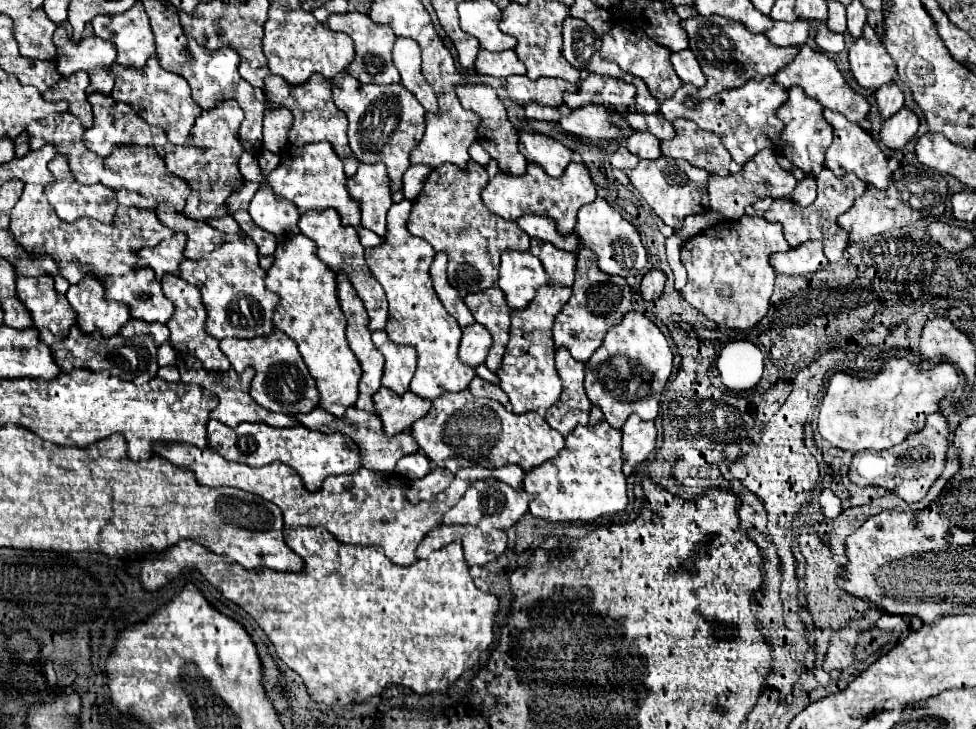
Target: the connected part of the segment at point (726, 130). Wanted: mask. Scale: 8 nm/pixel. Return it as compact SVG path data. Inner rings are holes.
M768 76L762 82L746 82L746 86L740 90L724 90L724 94L716 94L716 98L698 102L696 106L686 106L684 102L688 100L696 100L696 88L684 84L672 98L668 98L668 102L660 104L662 116L668 122L674 122L676 118L688 118L694 120L700 128L714 132L720 136L732 160L738 164L748 162L762 148L774 148L780 140L784 122L776 116L776 112L788 100L788 92L774 80L774 76Z

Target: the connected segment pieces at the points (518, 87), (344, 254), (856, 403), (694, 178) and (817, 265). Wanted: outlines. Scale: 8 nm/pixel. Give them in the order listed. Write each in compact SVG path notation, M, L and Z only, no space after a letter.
M508 76L506 90L508 98L520 106L528 102L540 102L546 106L560 106L564 92L570 84L562 78L538 78L530 80L528 76Z
M328 208L324 212L306 212L300 218L300 230L304 236L312 238L318 244L318 254L320 260L330 268L330 270L344 270L356 290L356 294L360 296L360 300L364 302L364 308L370 316L368 322L368 330L376 332L376 330L384 330L386 320L388 320L388 308L386 308L386 298L384 298L384 290L380 290L380 284L376 282L376 278L372 278L368 274L368 268L364 266L364 248L358 240L358 232L352 226L344 226L338 212Z
M892 356L886 360L882 370L872 378L858 378L846 372L836 372L830 378L828 390L824 394L818 432L832 446L846 452L860 450L884 450L894 444L904 442L912 432L918 432L926 424L926 416L940 408L940 402L954 394L958 386L958 370L940 362L930 370L920 370L906 356Z
M660 156L656 160L640 160L634 170L626 170L632 186L644 196L648 206L664 220L664 224L674 230L682 228L682 222L690 214L700 214L708 210L708 172L690 166L690 162Z
M820 240L806 242L788 252L778 252L770 256L770 264L780 274L812 274L828 266L828 258L822 252L824 244Z

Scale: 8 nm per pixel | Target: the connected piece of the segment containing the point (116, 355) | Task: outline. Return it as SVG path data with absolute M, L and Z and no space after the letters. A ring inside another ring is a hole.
M72 326L70 334L64 340L54 342L50 346L50 350L54 350L54 360L62 372L70 372L74 368L86 368L86 370L94 370L94 372L106 370L110 374L116 374L120 380L134 382L136 386L156 378L156 372L158 372L156 346L154 346L152 338L144 338L144 336L124 338L124 336L116 334L112 338L100 338L98 334L80 334L80 330L76 326Z

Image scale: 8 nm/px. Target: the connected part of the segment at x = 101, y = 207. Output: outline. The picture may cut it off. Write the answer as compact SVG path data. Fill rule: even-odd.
M58 154L54 156L50 162L48 162L48 170L52 172L54 176L54 184L46 186L44 192L46 192L46 198L50 202L50 206L56 210L58 218L64 220L64 222L74 222L82 216L88 216L88 218L96 218L100 222L106 222L106 224L112 224L112 218L114 218L114 212L116 212L116 206L118 202L114 200L114 190L112 188L106 188L102 184L92 184L92 186L84 186L84 184L76 184L70 170L68 170L68 160Z

